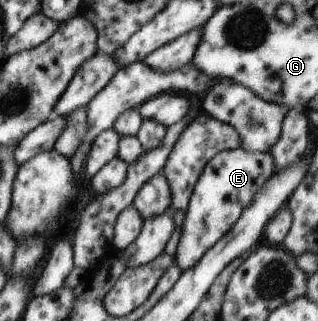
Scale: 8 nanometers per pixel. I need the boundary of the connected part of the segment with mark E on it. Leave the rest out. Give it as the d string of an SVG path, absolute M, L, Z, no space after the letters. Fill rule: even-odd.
M242 147L222 151L211 158L193 188L177 244L175 263L184 272L229 232L252 196L274 174L274 162L268 152L248 152Z

